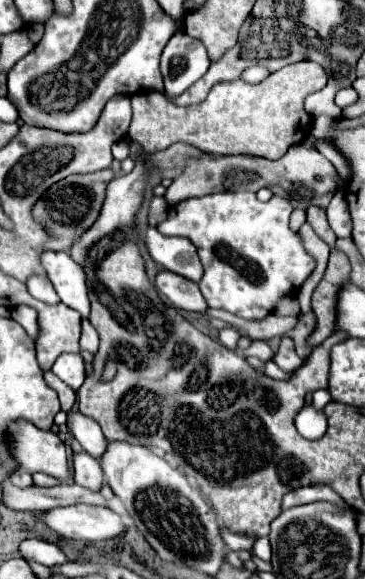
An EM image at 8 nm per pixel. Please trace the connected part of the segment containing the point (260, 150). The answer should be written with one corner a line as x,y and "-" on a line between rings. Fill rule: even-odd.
301,61
275,71
260,83
249,84
241,79
218,83
209,91
205,101
189,107
175,105
157,91
137,93
131,97
133,119
129,139
141,143
145,153
163,151
169,145
183,141
215,155
245,153
265,159
279,159
291,145
301,143
309,135
313,117
305,111
303,101
307,95
323,89
325,83
327,75
321,65
-
277,83
281,83
281,87
277,87

